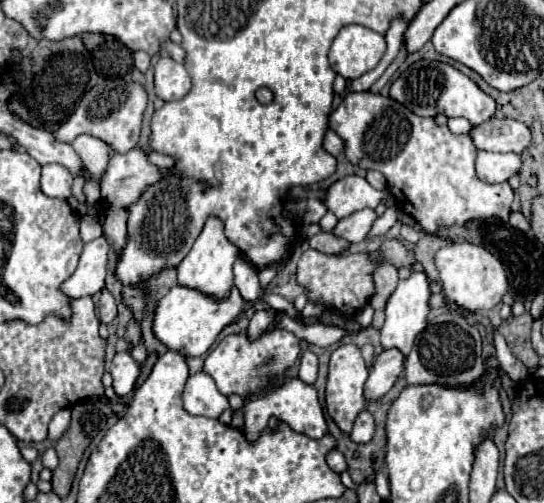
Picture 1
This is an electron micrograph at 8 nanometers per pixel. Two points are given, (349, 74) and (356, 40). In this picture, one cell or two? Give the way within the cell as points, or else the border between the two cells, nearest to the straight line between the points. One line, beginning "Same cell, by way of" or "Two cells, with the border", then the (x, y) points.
Same cell, by way of (359, 60)

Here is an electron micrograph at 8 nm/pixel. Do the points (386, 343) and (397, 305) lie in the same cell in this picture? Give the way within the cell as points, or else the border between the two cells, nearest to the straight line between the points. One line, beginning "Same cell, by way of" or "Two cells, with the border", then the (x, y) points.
Same cell, by way of (393, 324)

